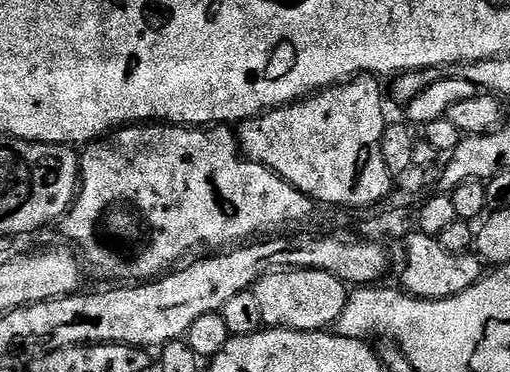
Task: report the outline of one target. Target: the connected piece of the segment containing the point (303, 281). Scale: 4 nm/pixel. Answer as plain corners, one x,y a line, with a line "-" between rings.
274,271
272,275
261,277
253,290
261,305
264,324
268,328
284,327
290,331
326,331
334,328
349,294
348,284
324,271

